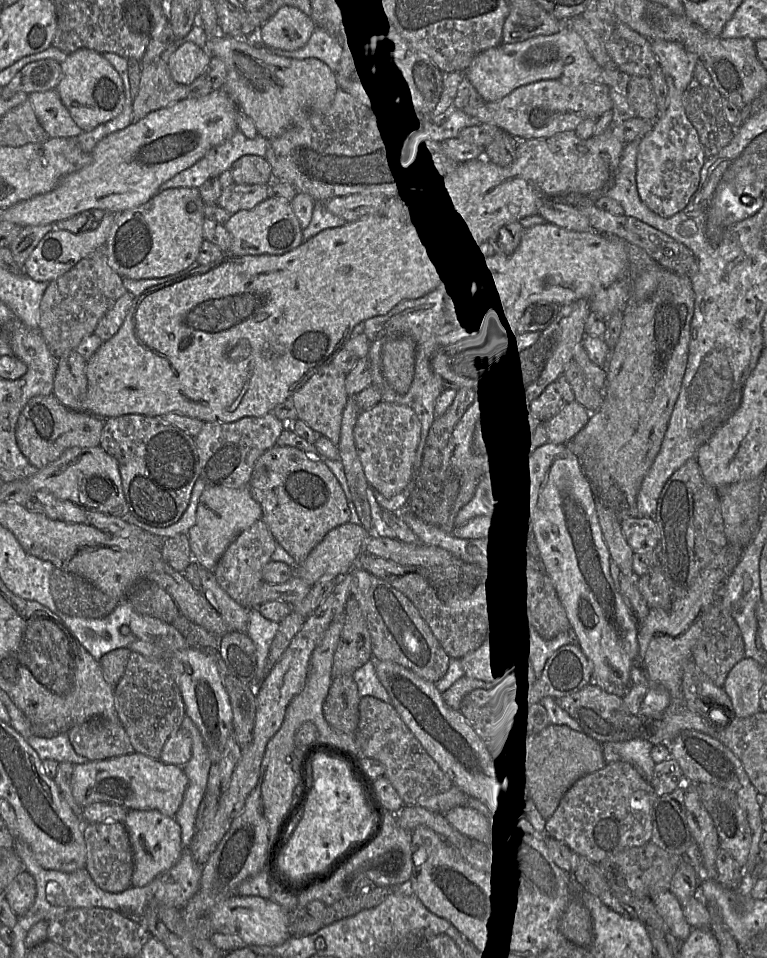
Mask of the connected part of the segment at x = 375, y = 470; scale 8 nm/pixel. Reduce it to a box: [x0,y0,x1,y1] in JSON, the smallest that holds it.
[353,401,420,498]

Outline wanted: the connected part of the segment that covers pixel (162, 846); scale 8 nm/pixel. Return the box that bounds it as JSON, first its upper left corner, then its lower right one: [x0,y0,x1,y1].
[123,810,185,887]

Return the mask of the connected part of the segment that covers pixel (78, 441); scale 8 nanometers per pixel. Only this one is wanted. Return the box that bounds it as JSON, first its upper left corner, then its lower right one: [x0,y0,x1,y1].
[15,395,105,471]

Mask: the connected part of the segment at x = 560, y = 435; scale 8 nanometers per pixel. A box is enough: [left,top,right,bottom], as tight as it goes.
[543,401,590,444]

